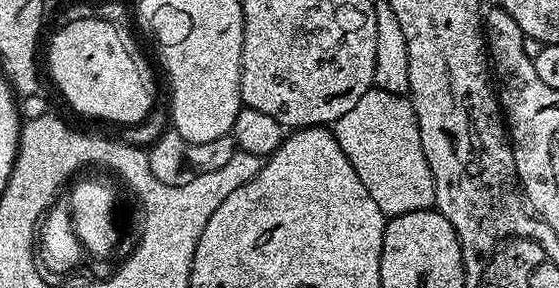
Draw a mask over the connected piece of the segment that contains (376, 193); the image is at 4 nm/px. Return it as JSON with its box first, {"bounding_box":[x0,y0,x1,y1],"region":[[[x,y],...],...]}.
{"bounding_box":[331,90,435,216],"region":[[[369,90],[359,96],[359,104],[351,112],[343,112],[339,121],[332,123],[331,129],[339,140],[339,148],[351,160],[351,168],[363,180],[363,188],[371,192],[371,200],[379,204],[386,216],[419,212],[434,205],[435,184],[427,156],[423,156],[419,120],[406,95]]]}

